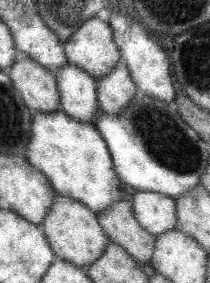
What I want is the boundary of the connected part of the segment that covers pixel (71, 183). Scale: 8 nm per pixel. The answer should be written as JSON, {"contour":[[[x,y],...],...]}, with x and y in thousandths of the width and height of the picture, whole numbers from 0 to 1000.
{"contour":[[[286,385],[238,399],[162,403],[152,392],[152,428],[152,481],[114,530],[114,555],[181,608],[233,625],[267,686],[405,721],[452,756],[519,742],[571,710],[538,558],[500,491],[443,438],[348,424]]]}

